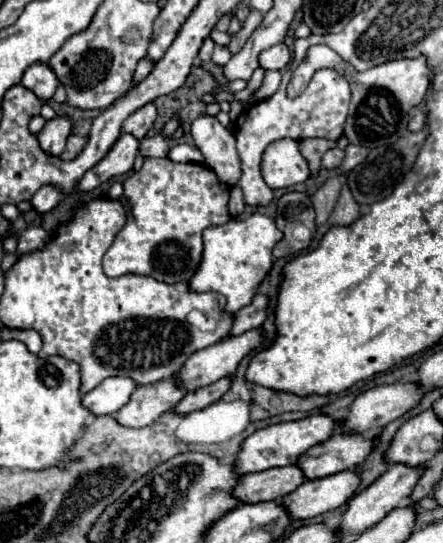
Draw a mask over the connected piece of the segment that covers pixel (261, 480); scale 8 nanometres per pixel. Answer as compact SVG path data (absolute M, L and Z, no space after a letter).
M289 464L283 468L269 468L263 472L245 474L239 486L235 488L235 496L243 502L265 502L265 500L281 500L291 494L305 482L305 474L297 464Z

